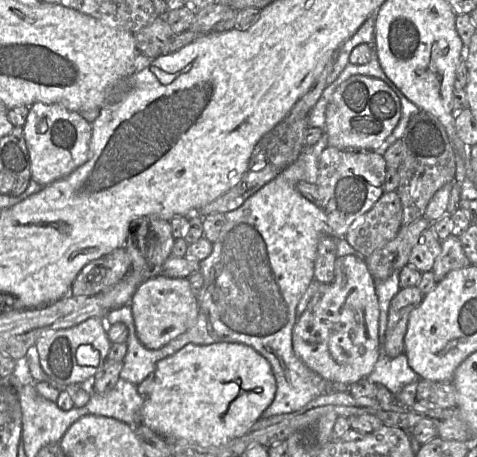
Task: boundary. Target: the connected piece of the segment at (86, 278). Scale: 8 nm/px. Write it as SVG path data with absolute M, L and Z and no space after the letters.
M124 247L89 262L75 278L69 296L98 294L119 282L131 270L131 260Z

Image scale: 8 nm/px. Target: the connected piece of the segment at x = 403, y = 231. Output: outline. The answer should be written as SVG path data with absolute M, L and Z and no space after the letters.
M424 216L401 227L394 239L364 258L375 280L375 285L409 264L412 249L419 242L422 232L432 228L431 224L432 222Z

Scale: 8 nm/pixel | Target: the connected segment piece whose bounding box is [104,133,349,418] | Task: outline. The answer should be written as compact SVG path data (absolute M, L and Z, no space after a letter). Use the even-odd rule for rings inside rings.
M323 133L318 142L312 147L306 148L297 161L283 169L276 178L250 196L239 208L225 213L225 225L218 239L212 243L210 255L199 263L203 284L196 291L198 315L193 326L187 331L162 348L150 350L145 348L137 338L132 310L129 305L107 311L104 315L107 325L123 323L128 329L127 353L122 361L123 368L120 372L120 379L135 385L140 384L154 373L160 360L174 354L186 344L208 345L217 342L230 342L242 343L254 348L270 364L276 380L276 393L272 403L261 417L268 418L298 411L317 396L344 389L343 387L347 387L349 392L348 386L336 385L308 368L295 354L292 346L292 330L296 322L297 304L314 279L314 262L319 239L322 235L333 236L324 211L302 196L297 191L296 185L300 181L316 184L319 158L327 146L327 135Z

